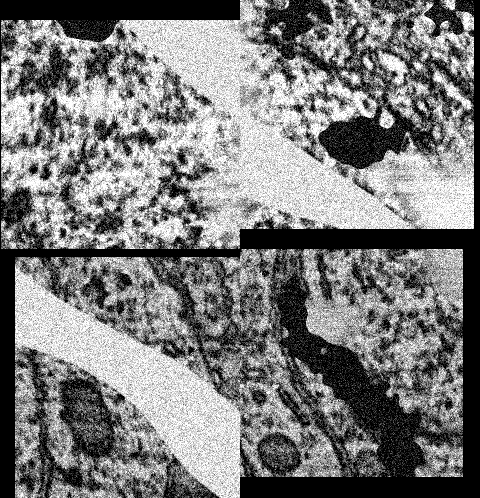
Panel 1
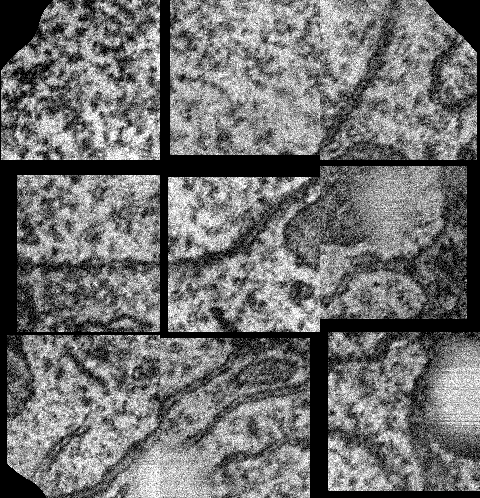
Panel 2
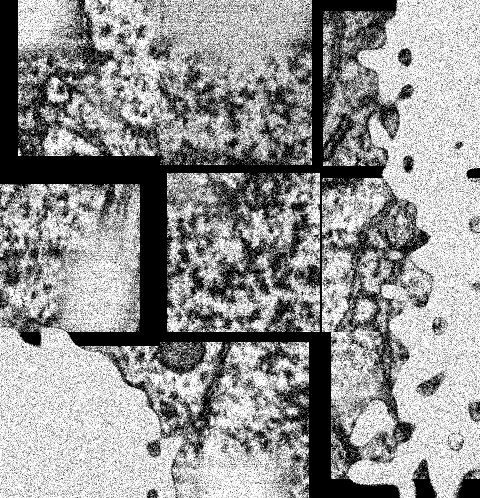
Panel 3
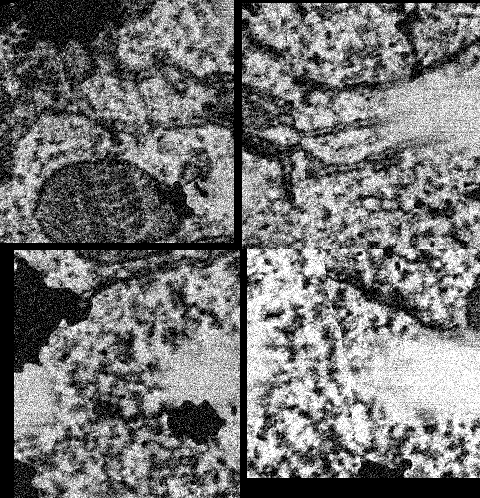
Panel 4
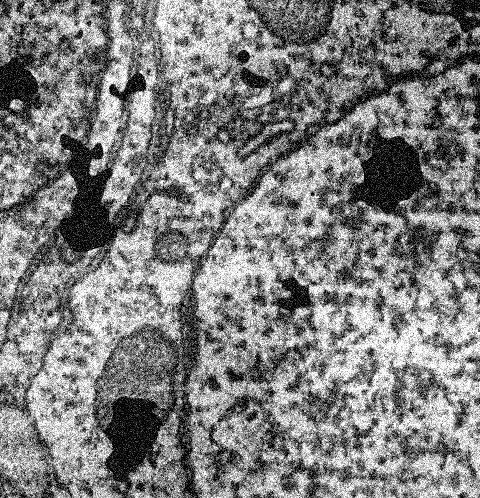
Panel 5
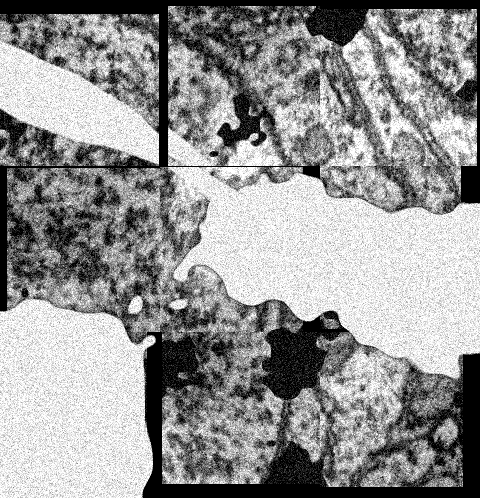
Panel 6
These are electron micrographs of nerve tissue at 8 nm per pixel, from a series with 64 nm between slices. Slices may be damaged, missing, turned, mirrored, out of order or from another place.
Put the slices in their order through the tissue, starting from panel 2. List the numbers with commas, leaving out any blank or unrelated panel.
2, 4, 5, 6, 1, 3

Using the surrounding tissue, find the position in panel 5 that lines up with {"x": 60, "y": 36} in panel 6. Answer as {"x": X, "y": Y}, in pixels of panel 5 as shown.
{"x": 421, "y": 120}

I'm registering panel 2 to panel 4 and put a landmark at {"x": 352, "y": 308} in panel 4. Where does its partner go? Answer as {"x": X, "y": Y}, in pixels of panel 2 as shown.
{"x": 133, "y": 248}

